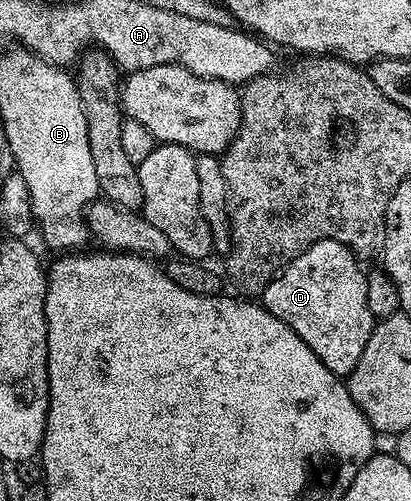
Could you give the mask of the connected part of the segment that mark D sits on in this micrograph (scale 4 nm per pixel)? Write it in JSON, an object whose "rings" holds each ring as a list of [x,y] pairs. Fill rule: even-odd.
{"rings":[[[323,239],[310,245],[310,249],[303,251],[294,262],[274,276],[262,292],[262,305],[266,310],[274,313],[278,321],[290,325],[290,329],[294,329],[294,333],[298,333],[298,337],[302,337],[302,341],[310,345],[314,357],[318,357],[318,361],[322,361],[322,365],[326,365],[330,373],[341,377],[347,377],[354,365],[358,365],[358,357],[362,357],[362,349],[366,349],[366,341],[370,341],[374,326],[370,304],[366,302],[368,277],[365,268],[360,266],[361,260],[346,245],[342,245],[337,239]]]}

